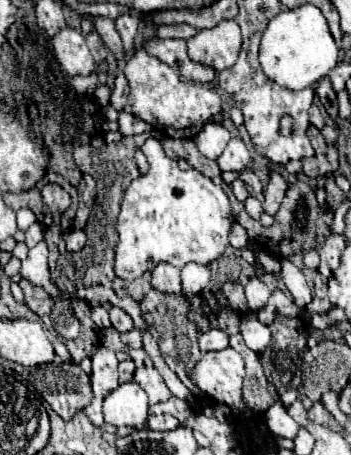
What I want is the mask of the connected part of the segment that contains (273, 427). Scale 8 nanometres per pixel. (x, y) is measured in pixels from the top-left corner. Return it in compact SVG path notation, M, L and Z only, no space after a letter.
M274 396L274 398L276 398L276 402L264 412L266 424L274 436L294 438L300 426L290 418L290 414L286 412L286 406L280 402L280 398L278 396Z

